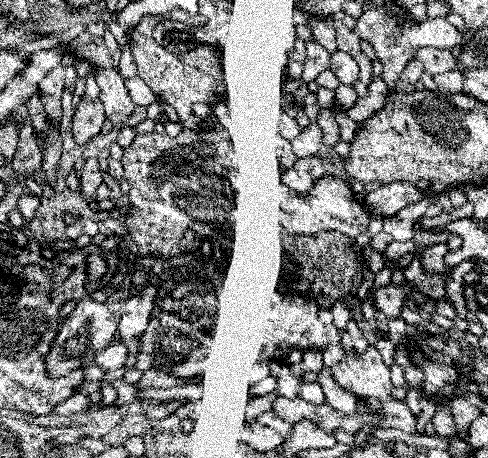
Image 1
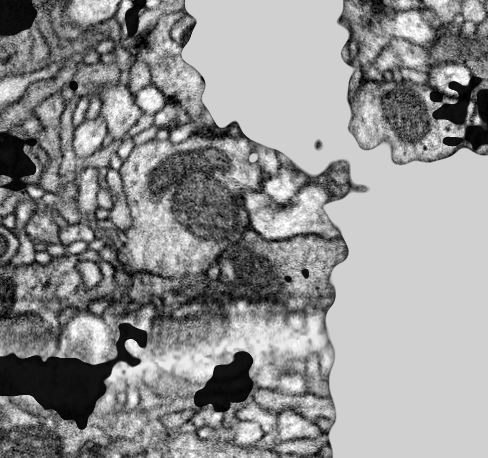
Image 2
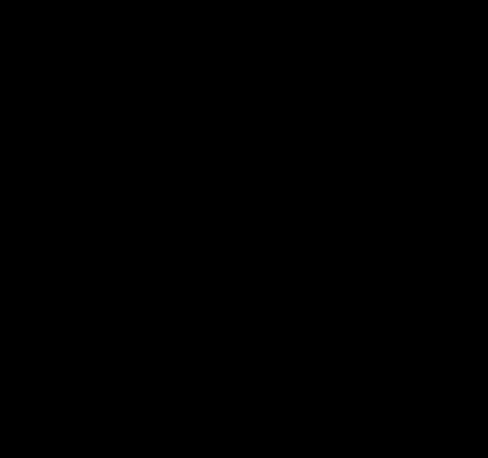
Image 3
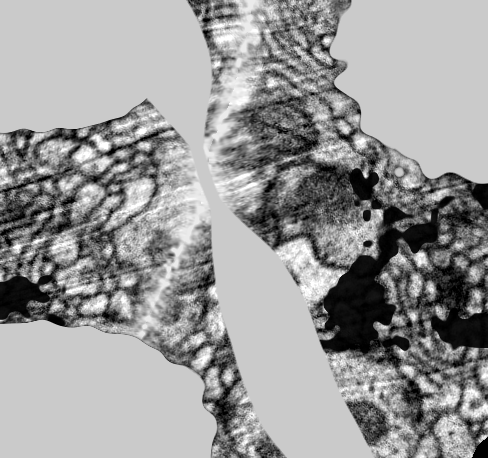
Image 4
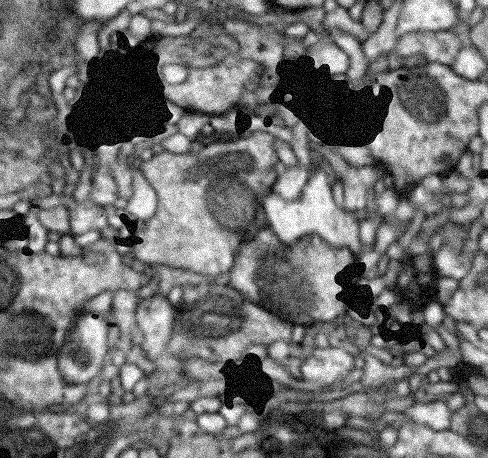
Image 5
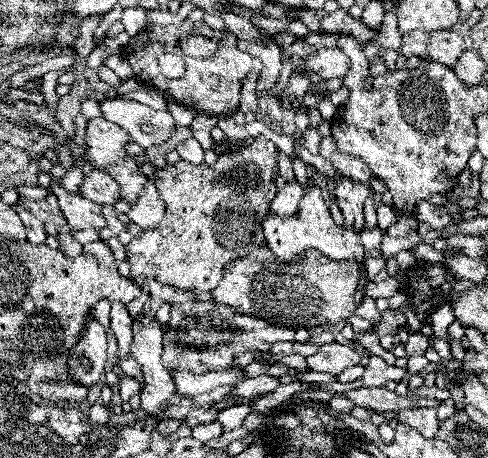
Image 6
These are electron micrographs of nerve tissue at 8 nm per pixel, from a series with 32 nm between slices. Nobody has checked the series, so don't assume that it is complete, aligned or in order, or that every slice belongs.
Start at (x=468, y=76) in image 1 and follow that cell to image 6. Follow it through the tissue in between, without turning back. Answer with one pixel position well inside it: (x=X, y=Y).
(x=470, y=68)

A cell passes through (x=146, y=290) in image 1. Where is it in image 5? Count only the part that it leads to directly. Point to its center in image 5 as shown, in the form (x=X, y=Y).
(x=154, y=319)

